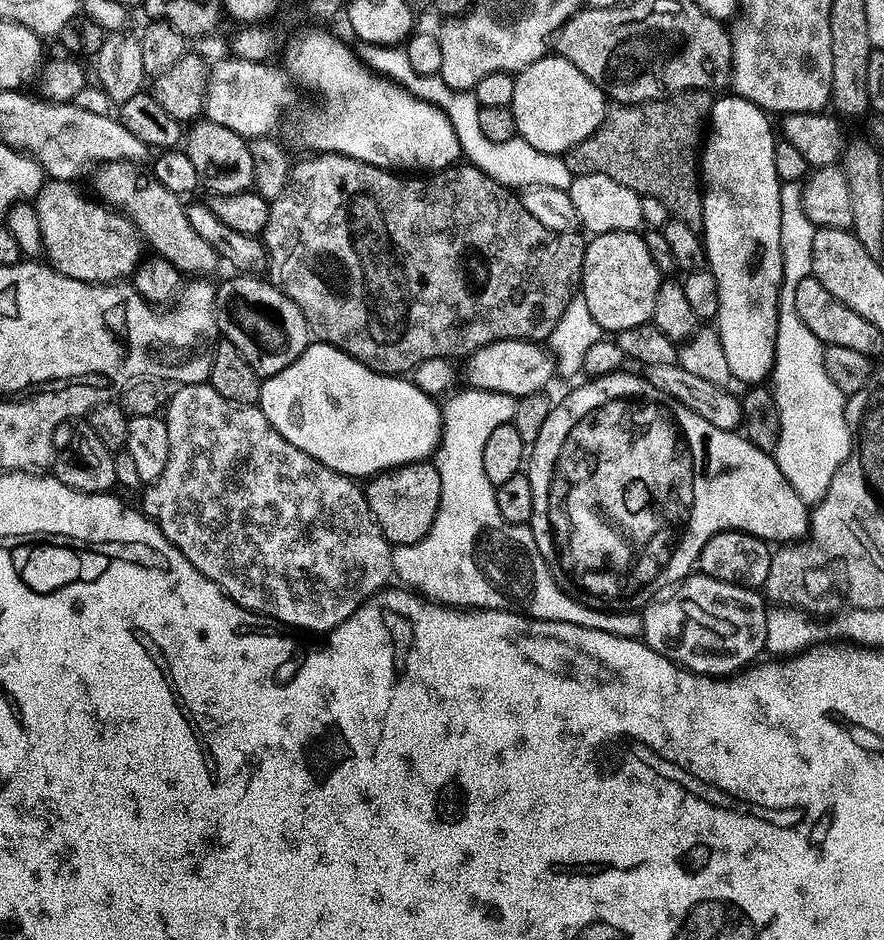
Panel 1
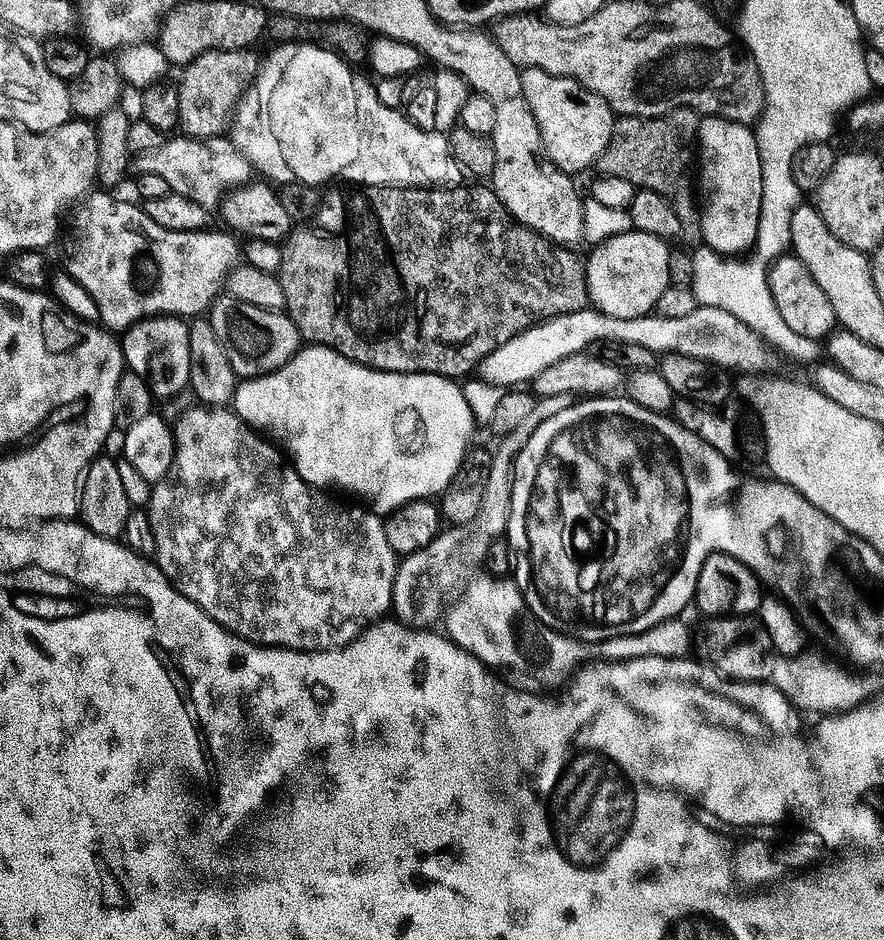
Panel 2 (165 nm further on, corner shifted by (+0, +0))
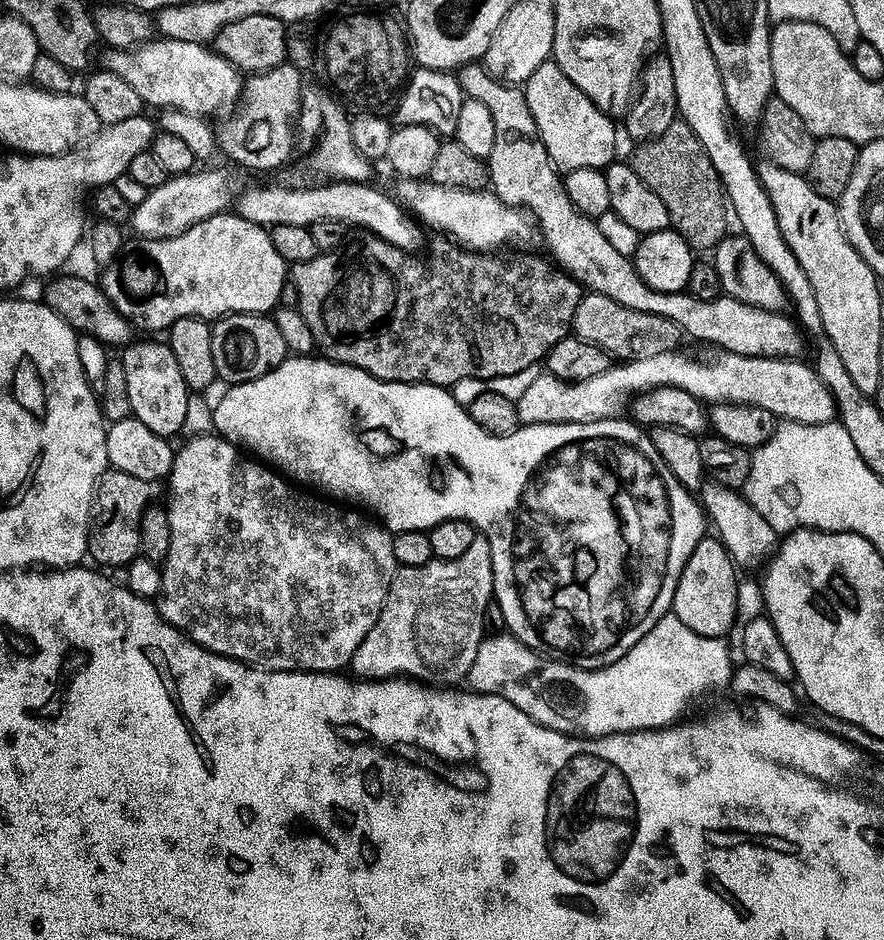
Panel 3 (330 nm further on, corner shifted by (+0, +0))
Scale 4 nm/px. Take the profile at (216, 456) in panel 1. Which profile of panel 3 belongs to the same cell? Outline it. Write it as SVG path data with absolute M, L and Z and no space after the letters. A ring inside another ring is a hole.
M219 434L211 435L200 436L176 452L170 477L172 504L167 505L170 518L170 554L162 565L163 576L158 597L160 616L206 651L249 664L252 668L263 668L265 672L343 673L351 665L354 654L358 654L362 642L366 642L366 634L374 630L394 582L398 565L394 558L393 533L359 511L347 512L346 509L335 508L316 496L307 496L304 493L307 491L293 486L279 471L245 454L233 441L226 440Z

